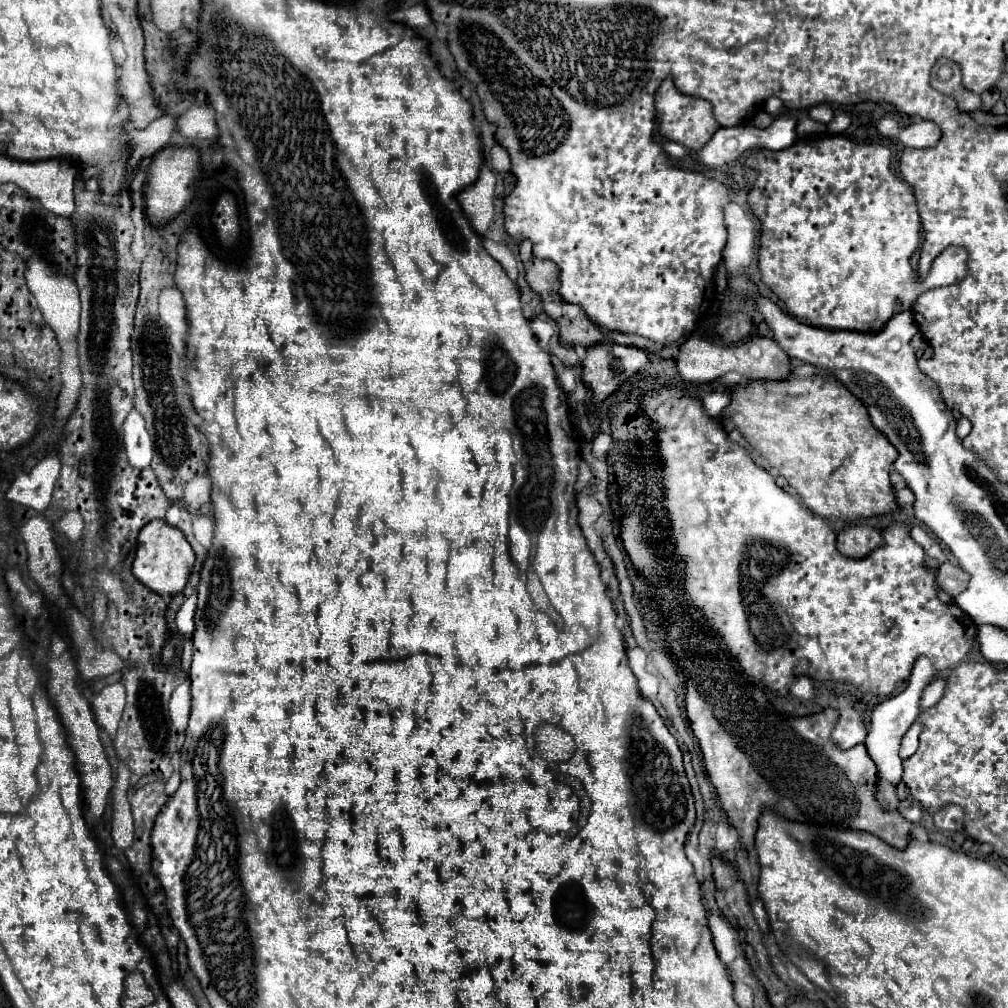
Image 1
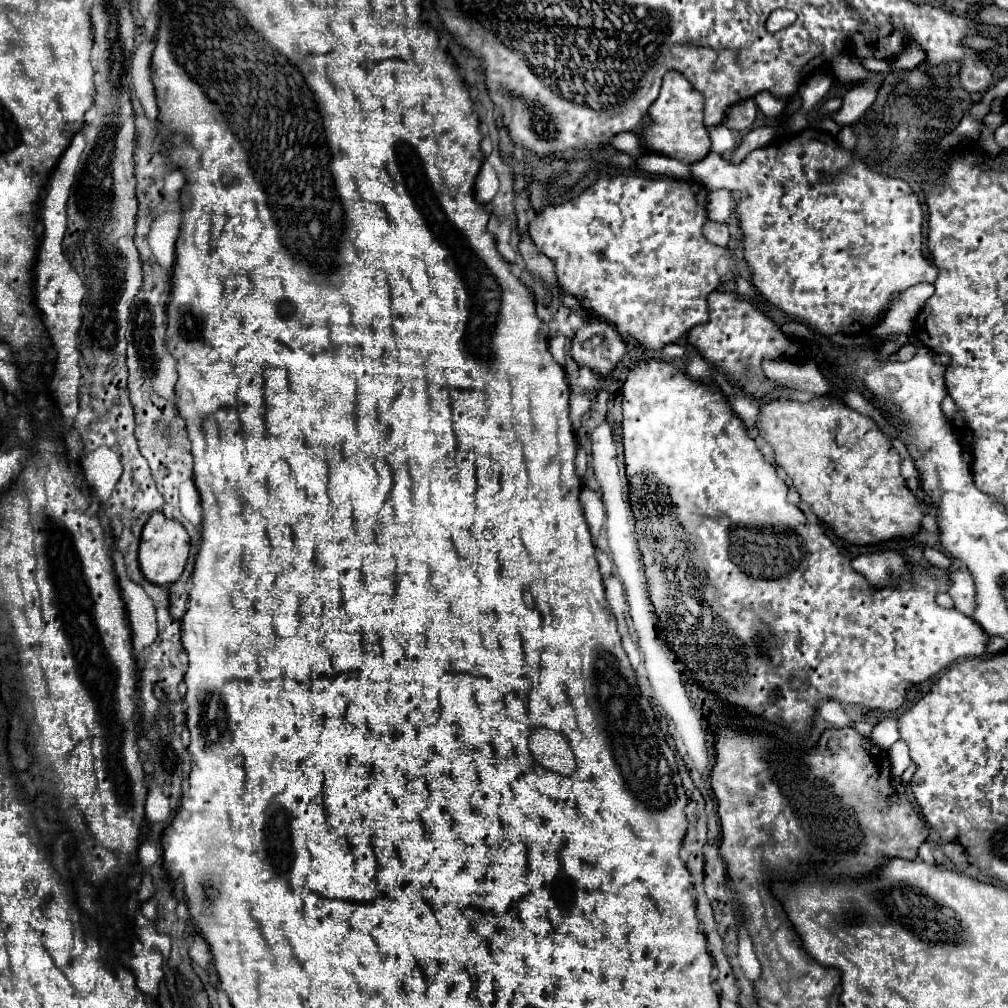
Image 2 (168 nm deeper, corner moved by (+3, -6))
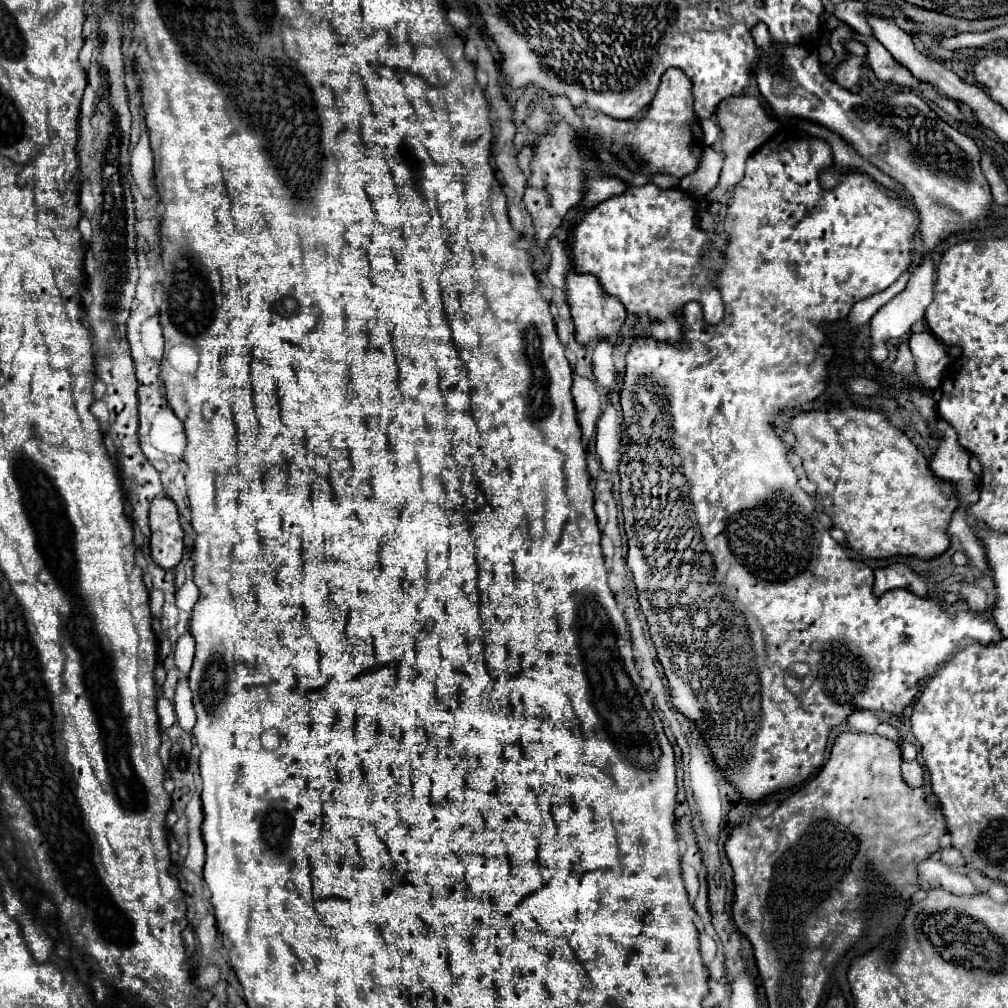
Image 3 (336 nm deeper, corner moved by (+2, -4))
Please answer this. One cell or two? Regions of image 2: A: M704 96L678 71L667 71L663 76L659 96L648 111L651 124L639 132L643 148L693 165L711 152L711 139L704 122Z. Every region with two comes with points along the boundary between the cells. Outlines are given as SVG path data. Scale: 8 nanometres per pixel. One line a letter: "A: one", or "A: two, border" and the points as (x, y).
A: one

